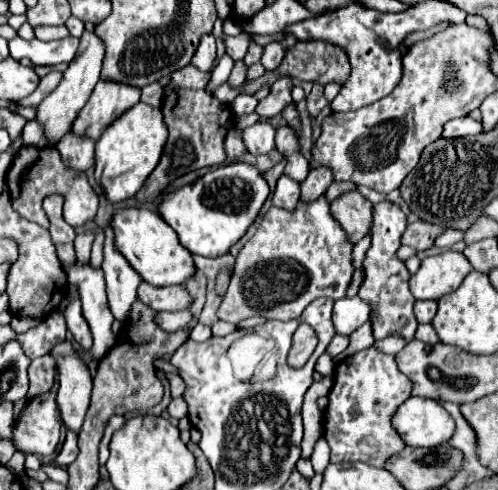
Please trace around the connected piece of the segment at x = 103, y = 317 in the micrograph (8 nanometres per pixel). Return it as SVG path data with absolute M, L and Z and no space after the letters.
M74 261L72 265L64 267L68 283L74 285L80 293L82 301L82 313L84 319L90 325L94 345L90 355L100 359L106 355L108 347L116 343L112 335L112 321L114 315L110 313L108 301L106 301L106 283L104 283L104 273L102 267L92 267L90 263L78 263Z

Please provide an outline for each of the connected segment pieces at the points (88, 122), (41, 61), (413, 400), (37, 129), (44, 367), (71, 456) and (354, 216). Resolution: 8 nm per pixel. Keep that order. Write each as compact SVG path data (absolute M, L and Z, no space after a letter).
M100 79L88 103L80 109L78 117L74 119L72 131L78 135L88 135L96 141L114 119L118 119L124 111L128 111L128 107L136 105L138 101L140 89Z
M14 37L8 41L10 57L12 59L22 59L28 57L32 65L60 65L60 63L70 63L76 55L78 49L78 39L76 37L66 37L62 41L24 41L20 37Z
M410 397L392 415L392 427L410 447L432 449L454 435L454 419L434 399Z
M28 121L22 133L22 145L26 147L48 147L50 143L46 143L44 139L44 129L38 121Z
M44 355L40 359L34 359L28 369L28 377L30 377L28 399L50 391L54 385L54 377L56 377L56 361L52 359L52 355Z
M68 431L66 441L64 441L62 449L60 449L60 461L58 461L58 457L54 461L58 465L70 465L76 459L76 455L78 455L78 435L72 433L72 431Z
M358 191L336 199L336 203L330 205L330 213L346 231L350 243L358 243L372 225L372 203L364 201Z

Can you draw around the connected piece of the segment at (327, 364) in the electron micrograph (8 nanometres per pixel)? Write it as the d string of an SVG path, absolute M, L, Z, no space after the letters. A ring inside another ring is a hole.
M323 353L316 361L316 371L322 373L323 376L332 375L334 372L334 363L332 357L328 353Z

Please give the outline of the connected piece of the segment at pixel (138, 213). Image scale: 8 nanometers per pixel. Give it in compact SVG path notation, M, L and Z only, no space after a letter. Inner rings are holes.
M130 207L116 209L110 225L114 229L114 247L116 251L132 265L132 269L150 285L166 287L166 285L182 285L190 275L194 275L196 267L188 249L184 249L178 241L178 235L166 225L158 213L148 211L146 207Z

